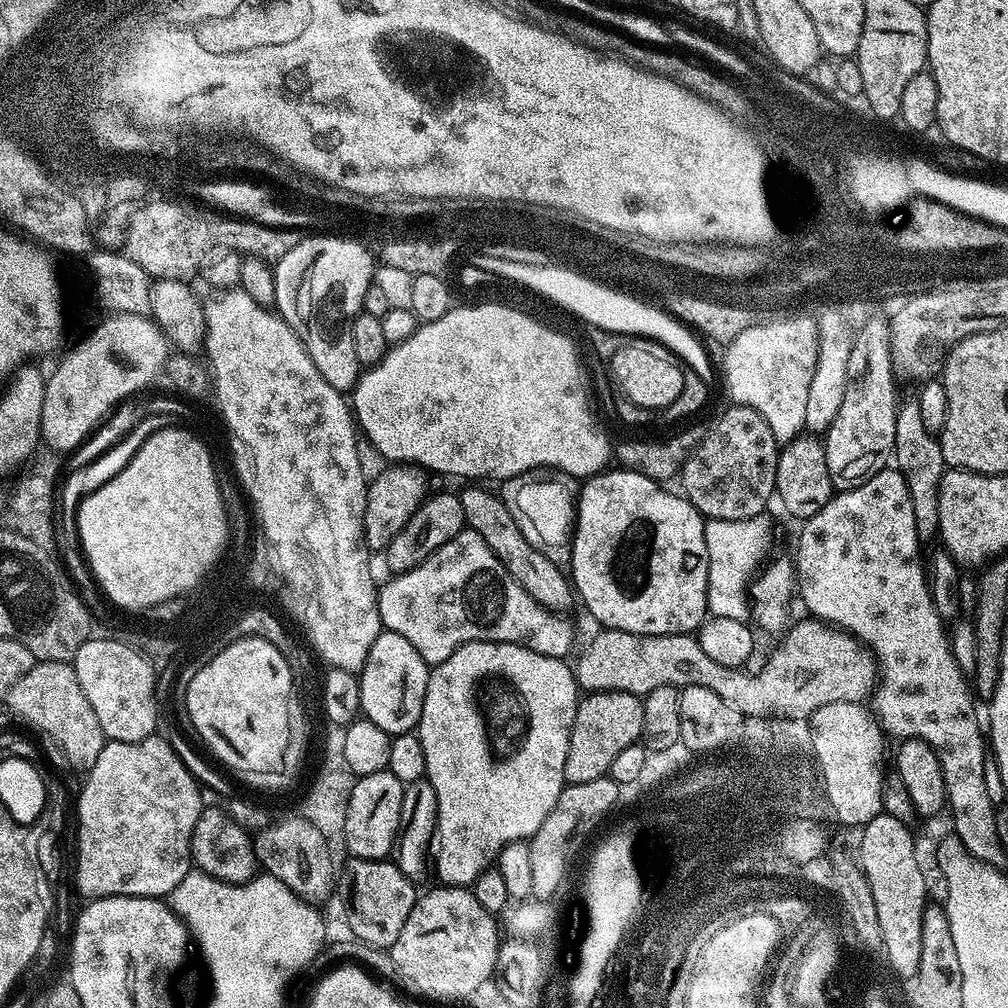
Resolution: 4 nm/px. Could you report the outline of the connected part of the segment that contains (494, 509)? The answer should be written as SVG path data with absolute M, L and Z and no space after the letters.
M468 486L465 492L459 493L465 525L471 531L478 533L482 542L490 546L490 550L494 550L502 566L506 566L509 574L520 583L522 590L526 590L526 594L530 594L530 598L534 598L534 602L549 608L551 612L567 613L566 610L571 606L572 600L574 604L574 585L566 575L565 569L550 562L545 554L539 553L522 536L521 530L518 530L518 522L514 522L510 510L499 495L495 491L487 492L484 488L487 487Z

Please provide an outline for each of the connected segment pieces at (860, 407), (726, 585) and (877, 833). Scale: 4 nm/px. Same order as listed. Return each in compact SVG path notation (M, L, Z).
M880 323L866 328L865 332L855 333L850 362L846 362L846 394L838 415L822 436L826 470L830 472L830 482L836 492L854 490L862 486L862 482L870 482L870 478L889 467L893 459L898 399L888 333Z
M766 514L748 519L716 519L708 520L704 526L707 546L707 604L711 615L737 619L744 623L751 617L750 587L757 573L756 568L765 558L772 546L774 528Z
M875 816L863 825L860 836L860 858L858 864L863 869L872 890L879 901L880 922L885 931L888 951L895 961L896 969L902 973L918 970L918 957L922 955L922 914L928 888L924 885L924 872L916 857L916 844L912 841L913 829L898 822L898 818Z

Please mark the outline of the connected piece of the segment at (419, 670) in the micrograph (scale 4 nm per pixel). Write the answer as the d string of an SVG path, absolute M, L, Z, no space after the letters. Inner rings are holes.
M381 631L358 673L361 713L374 722L374 726L382 726L391 737L413 731L420 723L429 671L430 665L410 642L406 642L406 638L402 638L402 634Z

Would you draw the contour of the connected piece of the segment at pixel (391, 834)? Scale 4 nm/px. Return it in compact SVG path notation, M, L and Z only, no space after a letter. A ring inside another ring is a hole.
M390 771L359 777L346 806L345 840L349 853L358 859L388 860L400 834L405 784Z

